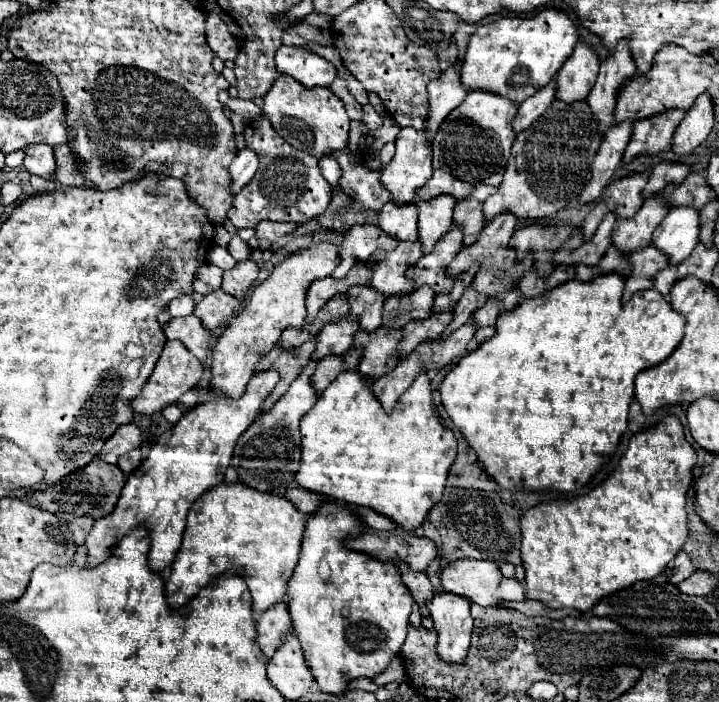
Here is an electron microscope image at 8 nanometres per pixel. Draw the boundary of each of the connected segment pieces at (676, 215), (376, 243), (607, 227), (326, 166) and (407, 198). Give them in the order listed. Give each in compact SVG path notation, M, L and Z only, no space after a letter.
M676 206L654 230L652 244L670 258L670 264L676 264L682 262L690 250L694 250L698 244L698 234L700 210L694 210L690 206Z
M354 224L350 230L344 232L344 242L340 246L340 258L338 270L332 272L334 278L344 278L354 262L362 260L366 262L374 250L394 250L398 246L396 238L390 238L390 234L382 232L376 224Z
M606 214L604 220L600 222L594 238L592 238L592 242L598 248L598 256L602 256L608 250L608 246L612 244L612 228L614 228L614 222L616 222L614 214Z
M322 156L322 158L318 160L318 164L320 164L320 170L322 170L322 176L324 176L332 186L336 186L336 184L338 184L338 178L340 178L340 166L338 166L338 162L336 162L332 156Z
M402 128L396 138L396 154L390 166L382 168L382 184L392 192L392 200L396 204L406 204L414 200L416 188L424 186L432 174L432 142L426 138L426 128Z

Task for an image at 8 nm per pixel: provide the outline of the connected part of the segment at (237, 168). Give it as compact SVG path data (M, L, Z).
M250 148L240 150L238 156L234 158L234 162L230 164L234 194L238 194L238 190L242 190L242 186L246 186L250 182L250 178L254 178L256 170L258 170L258 154L254 154L254 150L250 150Z

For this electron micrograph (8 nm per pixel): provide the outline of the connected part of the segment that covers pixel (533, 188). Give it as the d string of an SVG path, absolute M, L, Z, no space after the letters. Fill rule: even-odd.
M554 100L550 108L542 114L542 118L536 118L534 124L526 130L522 130L512 146L512 156L504 172L504 180L498 186L498 192L492 194L484 202L484 216L486 220L492 220L500 212L512 212L518 218L554 218L560 210L574 206L580 198L580 192L586 186L586 180L590 180L590 166L598 154L602 142L602 134L598 130L598 120L594 118L588 102L562 102Z

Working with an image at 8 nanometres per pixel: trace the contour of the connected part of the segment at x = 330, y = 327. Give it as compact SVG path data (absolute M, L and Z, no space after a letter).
M340 318L338 322L328 322L318 334L318 346L312 358L324 358L328 354L344 354L354 344L354 334L358 330L358 322L354 318Z

